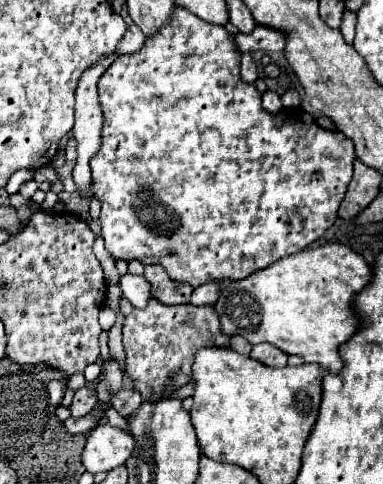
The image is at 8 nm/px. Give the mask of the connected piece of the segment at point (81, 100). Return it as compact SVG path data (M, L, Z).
M109 57L109 61L105 61L105 63L101 61L97 65L93 65L93 69L87 69L85 75L81 75L81 81L79 81L77 91L75 91L75 125L73 125L71 133L73 133L75 141L77 141L77 161L75 161L75 169L73 169L73 179L75 179L75 185L77 185L79 193L85 193L85 191L91 189L91 167L89 167L89 161L101 149L103 117L101 117L99 97L97 97L97 81L107 71L111 61L113 61L113 57Z

